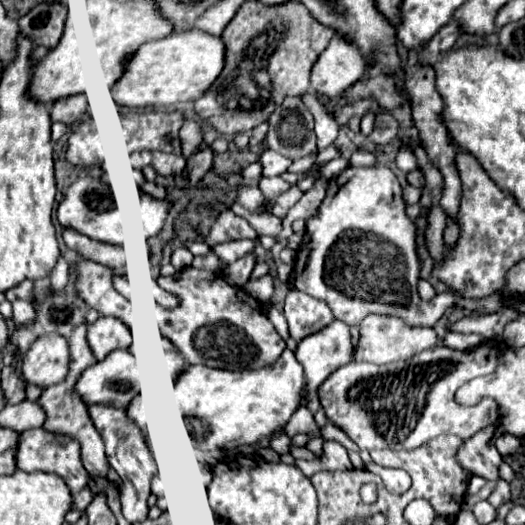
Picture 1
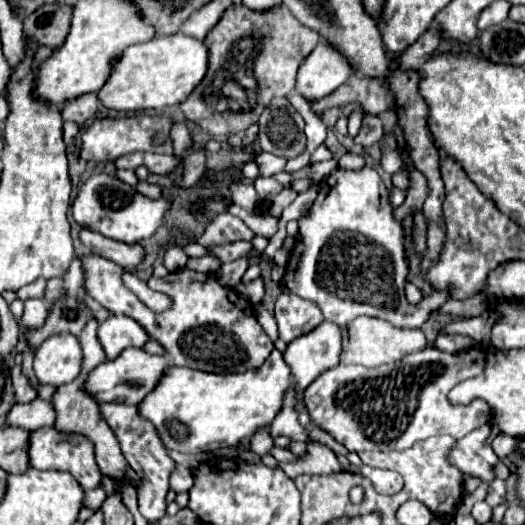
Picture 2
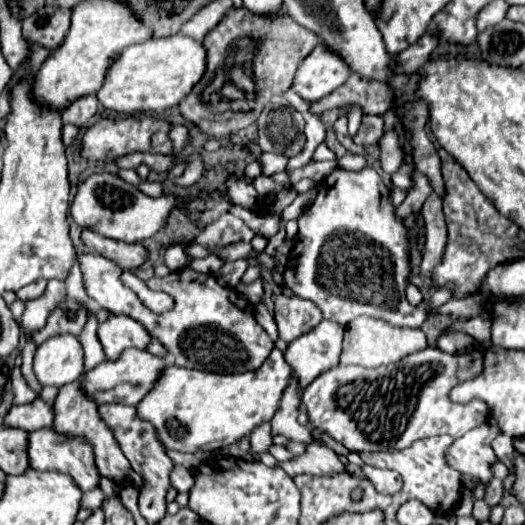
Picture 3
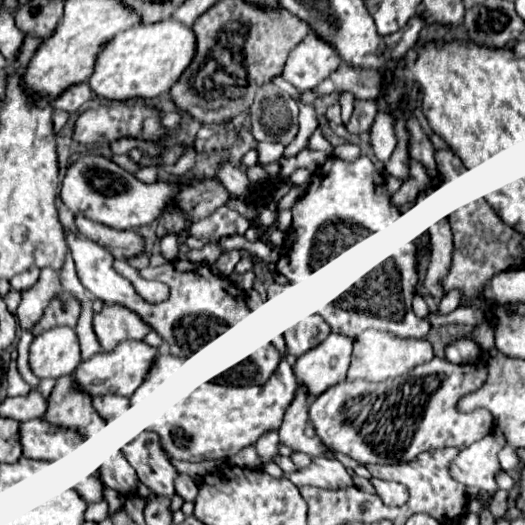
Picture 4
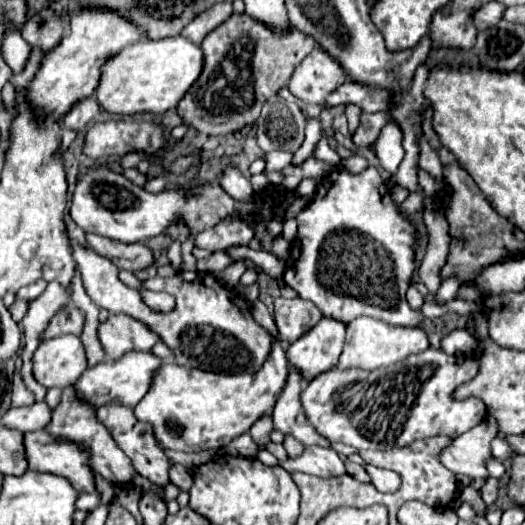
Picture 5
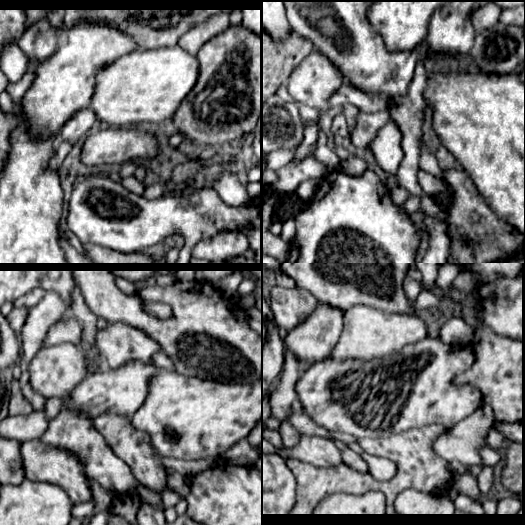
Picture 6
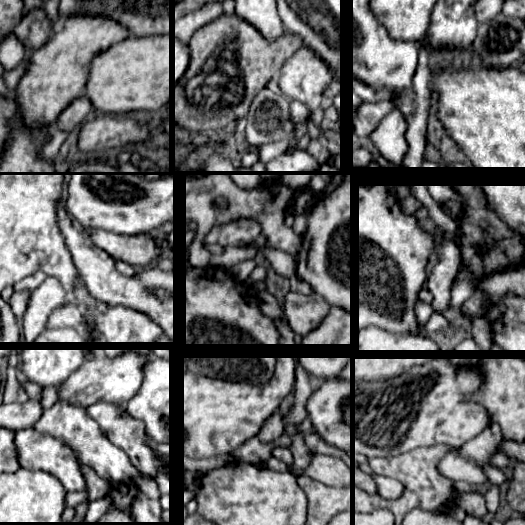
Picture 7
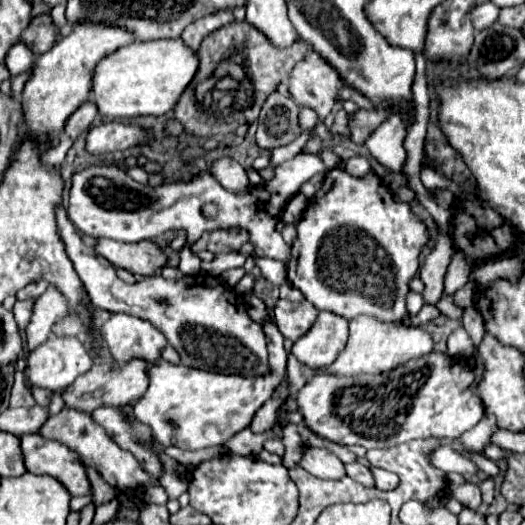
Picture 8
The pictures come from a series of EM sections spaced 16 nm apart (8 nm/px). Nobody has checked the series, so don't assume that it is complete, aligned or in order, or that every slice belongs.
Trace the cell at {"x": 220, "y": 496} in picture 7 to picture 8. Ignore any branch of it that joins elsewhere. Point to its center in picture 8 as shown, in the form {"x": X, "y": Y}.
{"x": 251, "y": 499}

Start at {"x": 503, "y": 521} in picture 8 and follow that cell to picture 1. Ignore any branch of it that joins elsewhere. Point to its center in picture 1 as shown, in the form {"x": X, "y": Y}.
{"x": 518, "y": 516}

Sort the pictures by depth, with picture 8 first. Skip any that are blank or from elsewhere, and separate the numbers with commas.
8, 7, 6, 5, 4, 3, 2, 1

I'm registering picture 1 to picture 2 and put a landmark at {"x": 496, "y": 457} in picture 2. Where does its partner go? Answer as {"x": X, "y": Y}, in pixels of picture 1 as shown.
{"x": 499, "y": 456}

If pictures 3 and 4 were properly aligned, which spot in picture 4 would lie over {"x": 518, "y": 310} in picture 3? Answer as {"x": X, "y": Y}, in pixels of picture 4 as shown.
{"x": 523, "y": 318}

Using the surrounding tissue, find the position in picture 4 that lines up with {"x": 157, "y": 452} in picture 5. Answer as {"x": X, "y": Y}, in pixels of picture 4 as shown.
{"x": 162, "y": 462}

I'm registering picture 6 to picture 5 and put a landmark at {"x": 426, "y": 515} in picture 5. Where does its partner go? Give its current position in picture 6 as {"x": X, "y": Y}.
{"x": 422, "y": 503}

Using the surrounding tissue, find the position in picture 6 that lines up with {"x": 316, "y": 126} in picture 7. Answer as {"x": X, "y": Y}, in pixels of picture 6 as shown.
{"x": 325, "y": 132}

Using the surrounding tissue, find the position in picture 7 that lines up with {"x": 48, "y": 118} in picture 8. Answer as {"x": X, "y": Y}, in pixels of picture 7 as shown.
{"x": 41, "y": 114}

